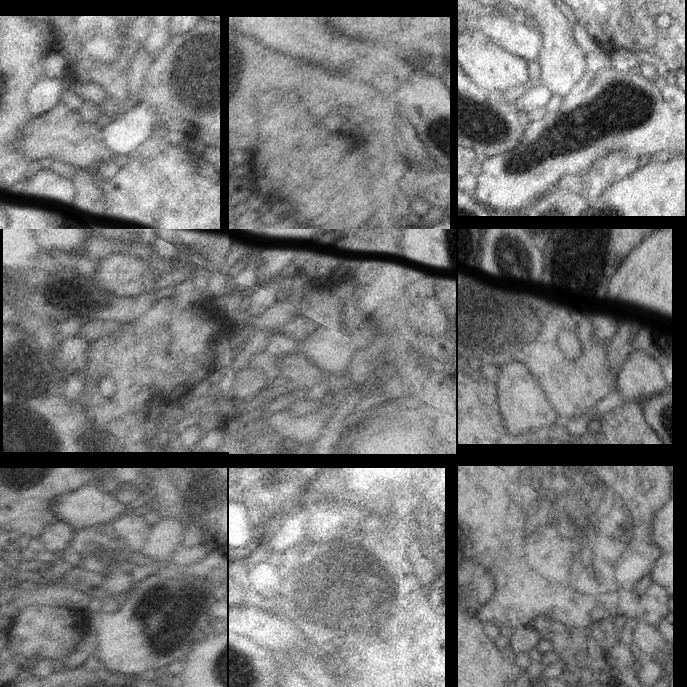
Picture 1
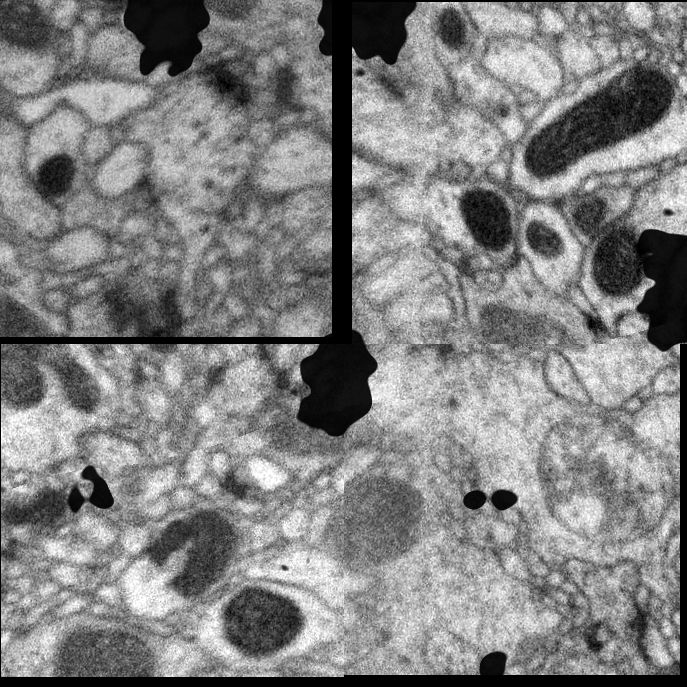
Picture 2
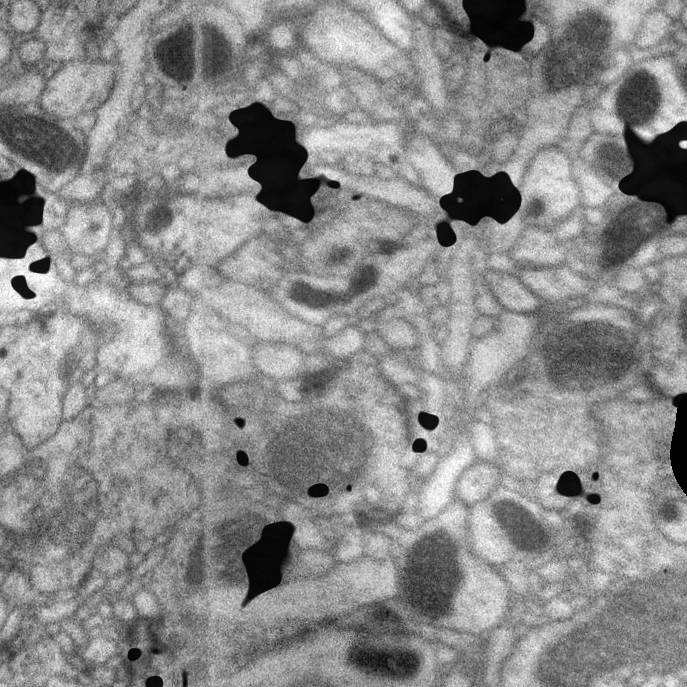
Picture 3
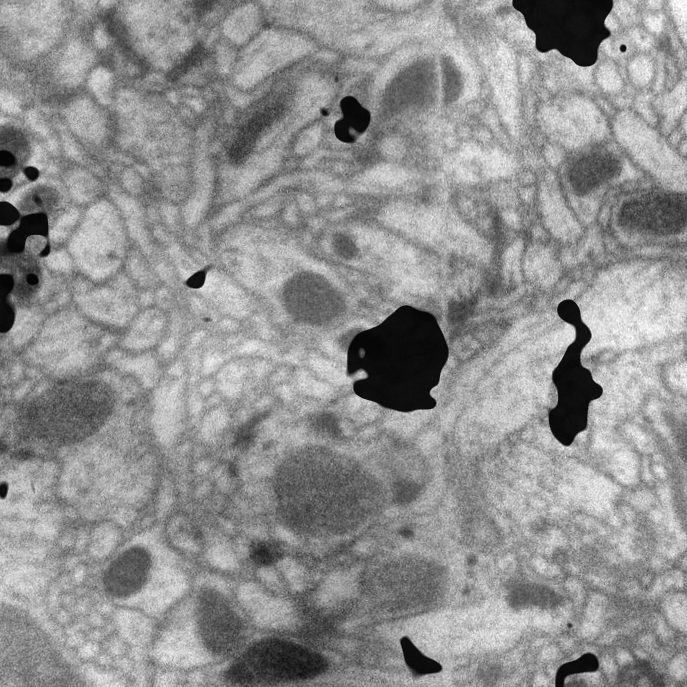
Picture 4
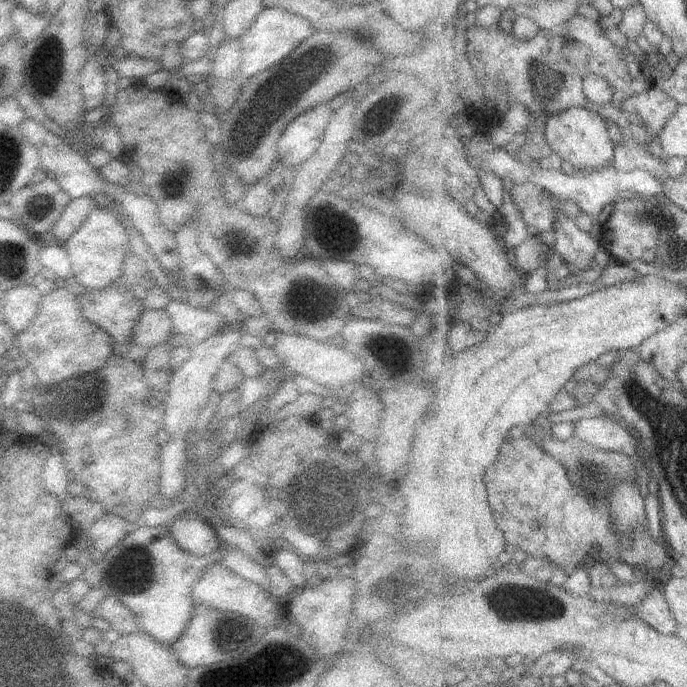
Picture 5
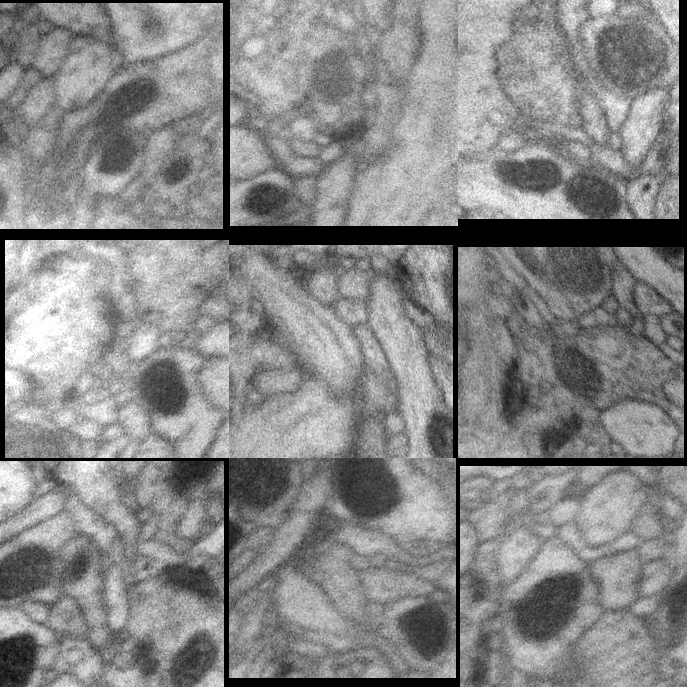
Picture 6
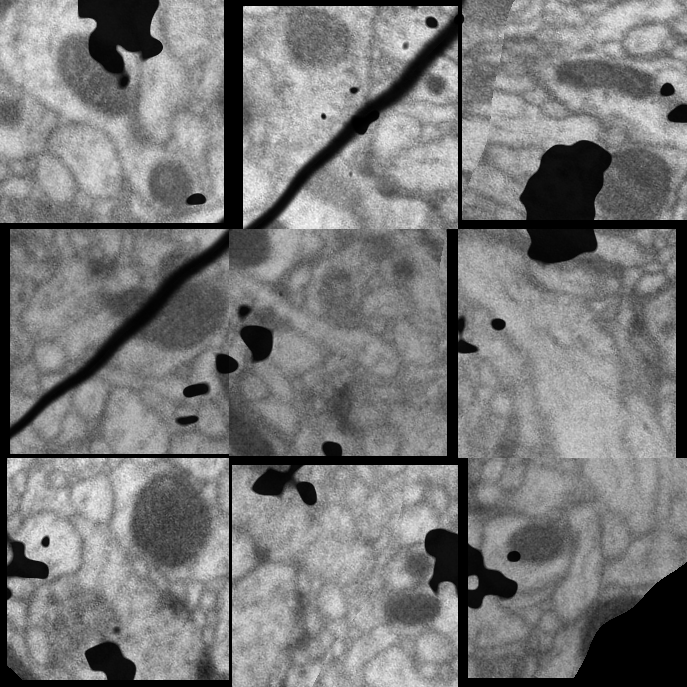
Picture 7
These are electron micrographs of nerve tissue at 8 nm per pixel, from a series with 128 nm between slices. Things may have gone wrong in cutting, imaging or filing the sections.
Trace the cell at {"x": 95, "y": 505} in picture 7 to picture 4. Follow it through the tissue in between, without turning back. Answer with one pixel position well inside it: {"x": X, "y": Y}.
{"x": 23, "y": 324}

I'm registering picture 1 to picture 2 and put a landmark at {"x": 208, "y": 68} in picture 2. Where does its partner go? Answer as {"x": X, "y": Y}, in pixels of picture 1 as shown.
{"x": 187, "y": 161}

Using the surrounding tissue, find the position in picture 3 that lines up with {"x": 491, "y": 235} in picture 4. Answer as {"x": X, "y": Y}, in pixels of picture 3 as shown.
{"x": 152, "y": 193}

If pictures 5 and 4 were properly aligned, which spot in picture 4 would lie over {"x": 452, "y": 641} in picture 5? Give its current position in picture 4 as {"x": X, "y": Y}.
{"x": 464, "y": 639}

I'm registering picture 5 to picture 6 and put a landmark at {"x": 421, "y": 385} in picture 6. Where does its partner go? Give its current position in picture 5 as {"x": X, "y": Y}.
{"x": 610, "y": 327}

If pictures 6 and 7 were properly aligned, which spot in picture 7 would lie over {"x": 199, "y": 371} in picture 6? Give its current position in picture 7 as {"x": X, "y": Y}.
{"x": 409, "y": 571}

